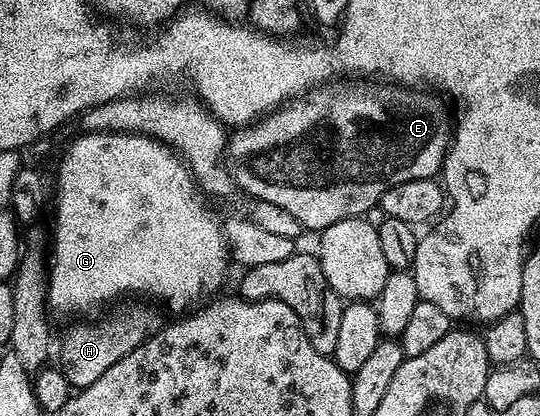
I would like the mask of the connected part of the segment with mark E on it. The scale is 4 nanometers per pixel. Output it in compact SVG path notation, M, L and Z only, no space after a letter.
M336 81L331 85L313 87L311 91L305 91L304 94L297 95L295 99L281 103L276 110L267 112L259 121L250 123L247 127L233 130L227 140L228 172L232 174L232 179L241 192L245 191L246 194L252 195L253 200L270 201L270 205L278 205L281 209L286 209L286 213L298 217L301 228L308 230L309 227L313 233L325 231L327 227L343 219L367 216L369 209L379 204L386 189L390 189L396 183L414 181L415 179L431 179L441 174L444 166L444 155L448 152L450 142L450 115L449 112L448 115L444 112L443 105L435 98L439 99L427 90L409 89L404 85L389 85L384 81Z

